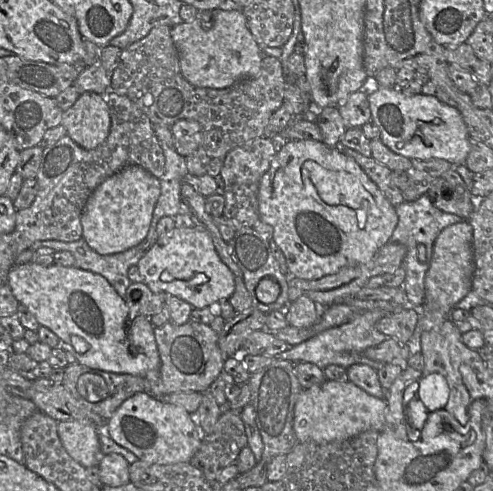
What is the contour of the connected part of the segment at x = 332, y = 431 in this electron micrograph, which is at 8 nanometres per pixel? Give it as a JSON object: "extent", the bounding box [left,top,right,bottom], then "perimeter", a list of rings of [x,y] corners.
{"extent":[293,380,386,443],"perimeter":[[[326,380],[299,394],[294,408],[293,430],[299,443],[341,441],[369,430],[380,433],[384,429],[386,410],[385,399],[368,394],[351,381]]]}

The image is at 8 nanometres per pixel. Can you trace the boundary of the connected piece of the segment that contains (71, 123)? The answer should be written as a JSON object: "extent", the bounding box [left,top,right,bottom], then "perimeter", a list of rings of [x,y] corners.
{"extent":[62,92,111,150],"perimeter":[[[84,92],[72,107],[63,111],[62,125],[80,147],[93,150],[108,137],[111,117],[106,94]]]}

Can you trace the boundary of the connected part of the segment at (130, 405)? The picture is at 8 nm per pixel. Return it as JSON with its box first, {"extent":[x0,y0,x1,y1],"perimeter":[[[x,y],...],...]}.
{"extent":[106,392,203,465],"perimeter":[[[146,392],[134,394],[119,406],[106,422],[106,433],[140,461],[159,465],[190,462],[203,440],[194,415],[181,406],[162,402]]]}

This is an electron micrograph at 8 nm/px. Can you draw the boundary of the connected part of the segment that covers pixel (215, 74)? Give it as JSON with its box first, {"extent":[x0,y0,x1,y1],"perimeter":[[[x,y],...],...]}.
{"extent":[171,8,263,89],"perimeter":[[[217,8],[213,10],[212,26],[210,28],[205,28],[202,26],[201,20],[198,19],[198,12],[197,12],[196,18],[193,21],[182,22],[180,24],[173,26],[171,28],[171,37],[178,51],[181,72],[184,78],[194,86],[203,87],[203,88],[223,89],[223,88],[232,86],[233,84],[235,84],[236,82],[242,79],[253,78],[257,76],[260,72],[261,62],[263,58],[263,51],[260,45],[255,40],[252,33],[250,32],[249,27],[247,25],[246,18],[241,9],[240,10],[223,10],[223,9]]]}

